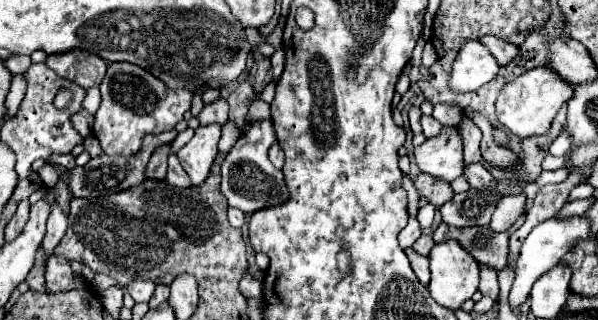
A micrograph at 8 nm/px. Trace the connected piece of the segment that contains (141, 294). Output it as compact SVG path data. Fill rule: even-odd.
M132 281L126 291L132 295L132 299L136 303L142 303L142 301L150 301L152 293L156 289L156 283L154 281Z

